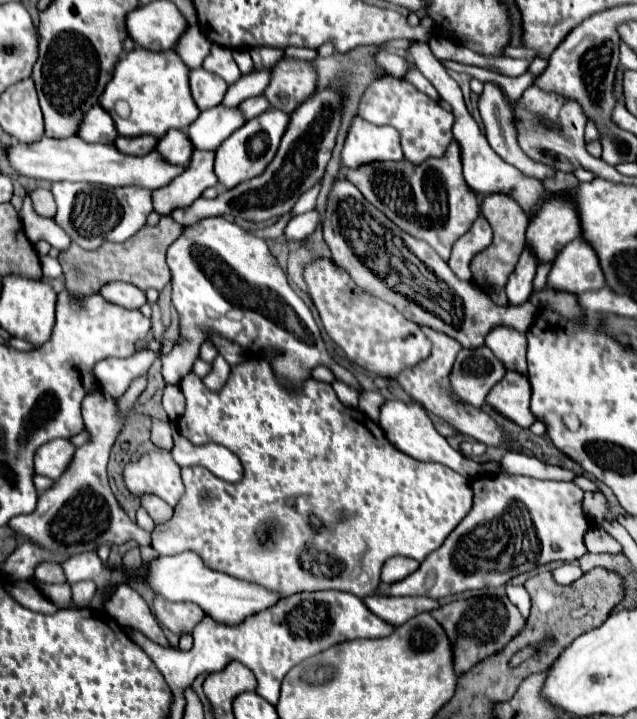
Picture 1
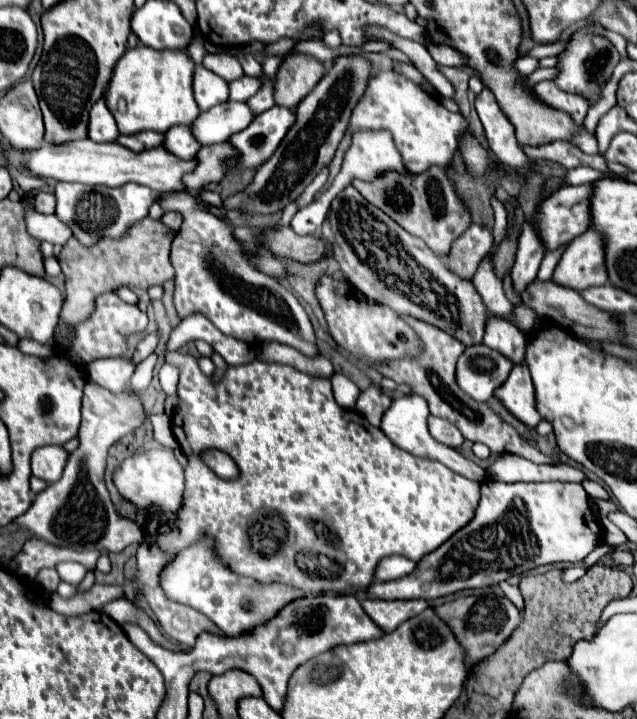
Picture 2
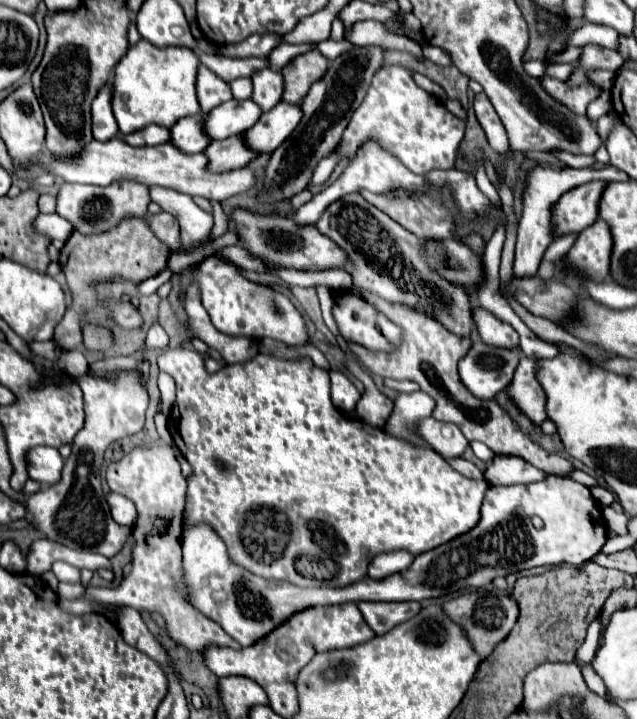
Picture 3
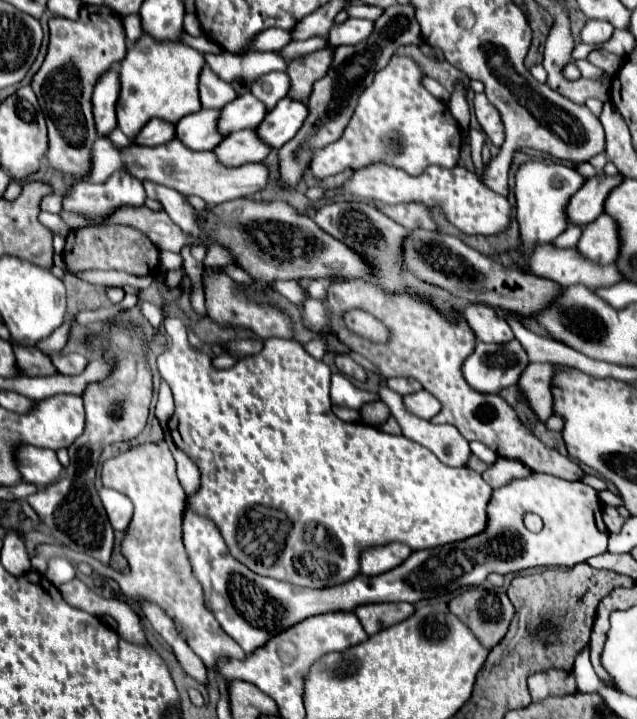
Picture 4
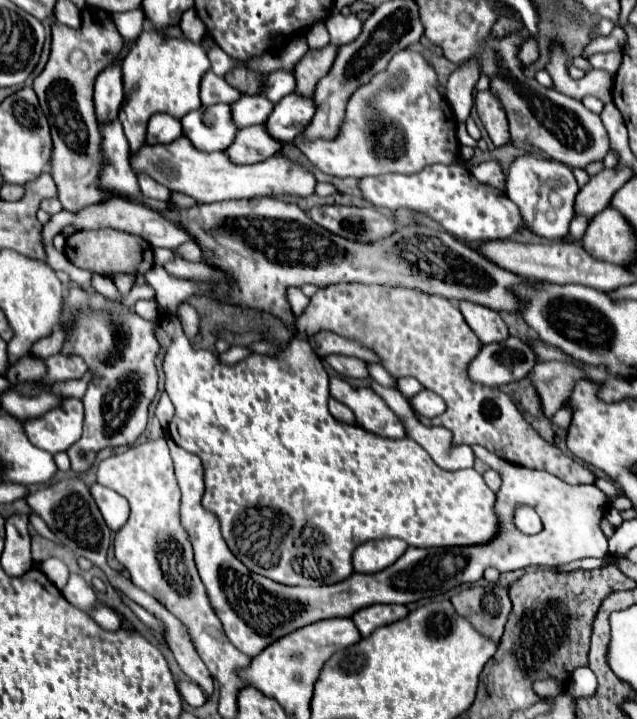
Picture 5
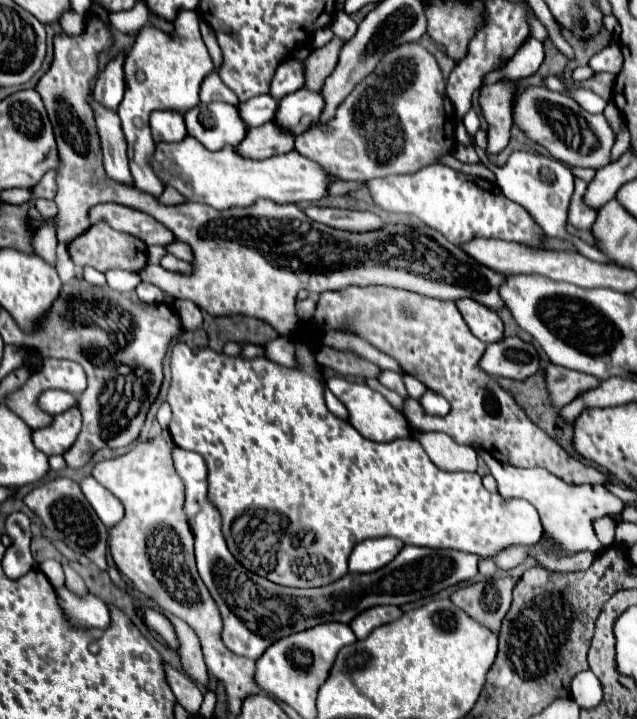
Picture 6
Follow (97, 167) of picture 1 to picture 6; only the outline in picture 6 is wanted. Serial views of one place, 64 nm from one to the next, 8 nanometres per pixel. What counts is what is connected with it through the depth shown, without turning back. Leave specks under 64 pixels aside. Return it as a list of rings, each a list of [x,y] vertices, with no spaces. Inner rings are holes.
[[[192,136],[182,142],[156,144],[154,172],[166,186],[174,186],[190,202],[204,202],[218,210],[228,208],[248,208],[256,200],[272,200],[274,204],[300,204],[316,202],[328,196],[328,186],[332,184],[332,174],[326,172],[314,160],[292,150],[288,154],[270,156],[264,160],[244,158],[236,152],[236,146],[226,144],[218,152],[210,152]]]

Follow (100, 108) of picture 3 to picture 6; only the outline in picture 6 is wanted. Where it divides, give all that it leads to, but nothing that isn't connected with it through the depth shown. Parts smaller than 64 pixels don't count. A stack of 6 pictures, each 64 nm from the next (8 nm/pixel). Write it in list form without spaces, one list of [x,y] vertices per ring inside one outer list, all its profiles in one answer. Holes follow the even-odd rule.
[[[120,52],[116,58],[112,58],[106,68],[98,74],[96,84],[94,84],[94,96],[100,100],[100,104],[108,104],[108,108],[116,110],[122,94],[124,94],[124,52]]]

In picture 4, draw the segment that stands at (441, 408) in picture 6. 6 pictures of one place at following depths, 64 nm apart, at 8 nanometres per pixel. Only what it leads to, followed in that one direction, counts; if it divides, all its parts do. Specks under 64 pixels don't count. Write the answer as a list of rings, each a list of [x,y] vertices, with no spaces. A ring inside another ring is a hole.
[[[420,390],[420,392],[404,396],[404,404],[406,404],[408,412],[412,412],[412,414],[416,414],[420,418],[432,418],[442,408],[442,404],[426,390]]]

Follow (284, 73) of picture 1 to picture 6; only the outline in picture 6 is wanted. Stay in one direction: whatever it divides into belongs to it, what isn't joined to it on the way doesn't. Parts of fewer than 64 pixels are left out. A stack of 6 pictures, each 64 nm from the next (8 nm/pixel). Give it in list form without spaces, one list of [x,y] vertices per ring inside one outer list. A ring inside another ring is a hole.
[[[332,38],[326,46],[312,50],[312,54],[306,58],[306,86],[304,88],[314,88],[316,92],[322,90],[324,80],[332,74],[332,70],[338,64],[338,54],[342,46],[344,46],[344,40]]]

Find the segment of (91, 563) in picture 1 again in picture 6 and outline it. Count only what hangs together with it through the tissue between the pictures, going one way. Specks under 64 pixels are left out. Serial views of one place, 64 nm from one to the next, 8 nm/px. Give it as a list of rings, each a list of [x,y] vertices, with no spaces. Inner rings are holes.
[[[46,560],[39,565],[39,569],[44,572],[55,588],[56,586],[58,588],[64,586],[64,571],[59,562],[56,562],[56,560]]]

